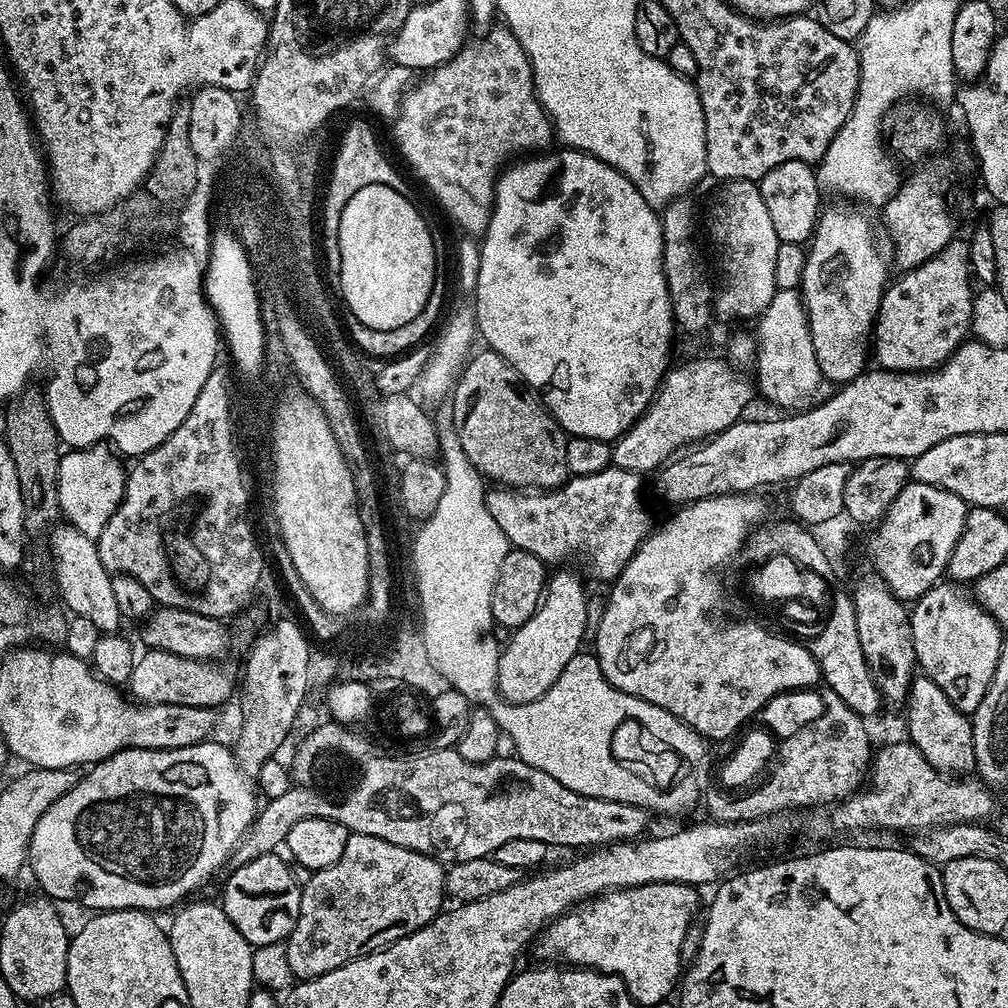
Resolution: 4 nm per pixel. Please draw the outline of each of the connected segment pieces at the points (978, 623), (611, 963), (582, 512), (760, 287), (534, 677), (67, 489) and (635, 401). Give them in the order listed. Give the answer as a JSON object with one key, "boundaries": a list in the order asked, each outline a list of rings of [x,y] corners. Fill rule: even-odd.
{"boundaries":[[[[936,583],[911,605],[914,654],[919,671],[937,683],[958,710],[971,714],[986,698],[1006,636],[996,619],[964,589],[967,587],[944,583]]],[[[658,882],[633,888],[615,888],[612,892],[594,896],[591,900],[585,900],[584,903],[571,908],[540,931],[534,941],[536,956],[540,959],[537,961],[559,962],[564,966],[591,968],[598,972],[606,972],[610,976],[617,976],[628,987],[628,992],[637,1005],[654,1006],[669,999],[681,979],[679,951],[686,928],[698,916],[696,911],[700,908],[700,896],[696,892],[699,891],[691,884]]],[[[609,466],[598,470],[598,474],[572,476],[560,487],[547,490],[492,486],[487,489],[484,501],[512,548],[526,550],[548,566],[564,566],[567,560],[580,559],[594,579],[612,582],[628,565],[630,558],[640,548],[640,543],[654,531],[652,516],[640,497],[640,480],[641,473]]],[[[729,180],[721,188],[724,189],[722,189],[721,192],[717,194],[716,201],[713,202],[712,209],[710,209],[708,212],[708,236],[710,239],[712,239],[712,244],[714,247],[716,247],[717,254],[720,255],[720,284],[718,280],[718,287],[715,289],[714,292],[714,312],[715,315],[719,317],[719,319],[721,316],[721,318],[724,320],[749,320],[749,322],[752,322],[763,314],[763,312],[766,310],[766,306],[770,306],[770,302],[772,301],[772,299],[774,298],[774,294],[778,290],[776,283],[774,282],[774,261],[776,256],[778,255],[778,246],[781,244],[781,242],[778,238],[778,234],[774,234],[774,222],[770,222],[770,214],[766,211],[766,202],[762,202],[762,194],[760,193],[759,183],[753,182],[751,180]]],[[[556,570],[548,577],[546,591],[536,606],[536,613],[523,624],[515,629],[512,636],[501,647],[498,658],[498,690],[502,698],[506,698],[511,704],[529,704],[537,700],[554,682],[558,682],[558,674],[566,670],[566,662],[574,658],[576,652],[581,651],[584,640],[584,631],[588,628],[588,596],[584,593],[584,584],[572,572],[568,570]]],[[[107,443],[65,451],[58,466],[58,502],[60,516],[91,540],[106,530],[106,522],[118,510],[128,481],[126,464]],[[124,463],[124,464],[123,464]]],[[[548,150],[543,154],[532,154],[527,158],[517,159],[501,171],[496,181],[492,217],[479,241],[480,265],[474,291],[476,331],[479,339],[484,339],[488,343],[485,345],[499,354],[529,389],[537,393],[544,392],[544,407],[568,436],[598,438],[612,442],[646,411],[649,402],[656,395],[657,388],[660,387],[660,381],[670,367],[668,355],[672,352],[674,317],[668,284],[664,280],[661,213],[652,208],[650,202],[642,198],[642,194],[638,194],[636,187],[624,175],[596,156],[575,150],[556,151]]]]}

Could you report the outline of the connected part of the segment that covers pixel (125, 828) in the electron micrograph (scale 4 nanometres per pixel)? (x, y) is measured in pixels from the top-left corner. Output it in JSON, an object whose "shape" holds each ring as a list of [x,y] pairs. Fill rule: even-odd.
{"shape":[[[209,738],[194,746],[181,748],[121,748],[110,758],[100,760],[91,765],[88,772],[77,779],[76,785],[68,793],[58,798],[49,806],[34,826],[32,837],[29,838],[27,867],[32,867],[36,880],[43,891],[53,901],[76,899],[92,910],[111,910],[113,908],[138,908],[141,910],[156,910],[152,908],[168,908],[171,904],[179,905],[183,896],[191,894],[195,888],[200,888],[220,867],[231,861],[240,840],[248,833],[258,811],[258,792],[253,781],[240,769],[236,761],[235,751],[224,744],[215,744],[215,739]]]}

